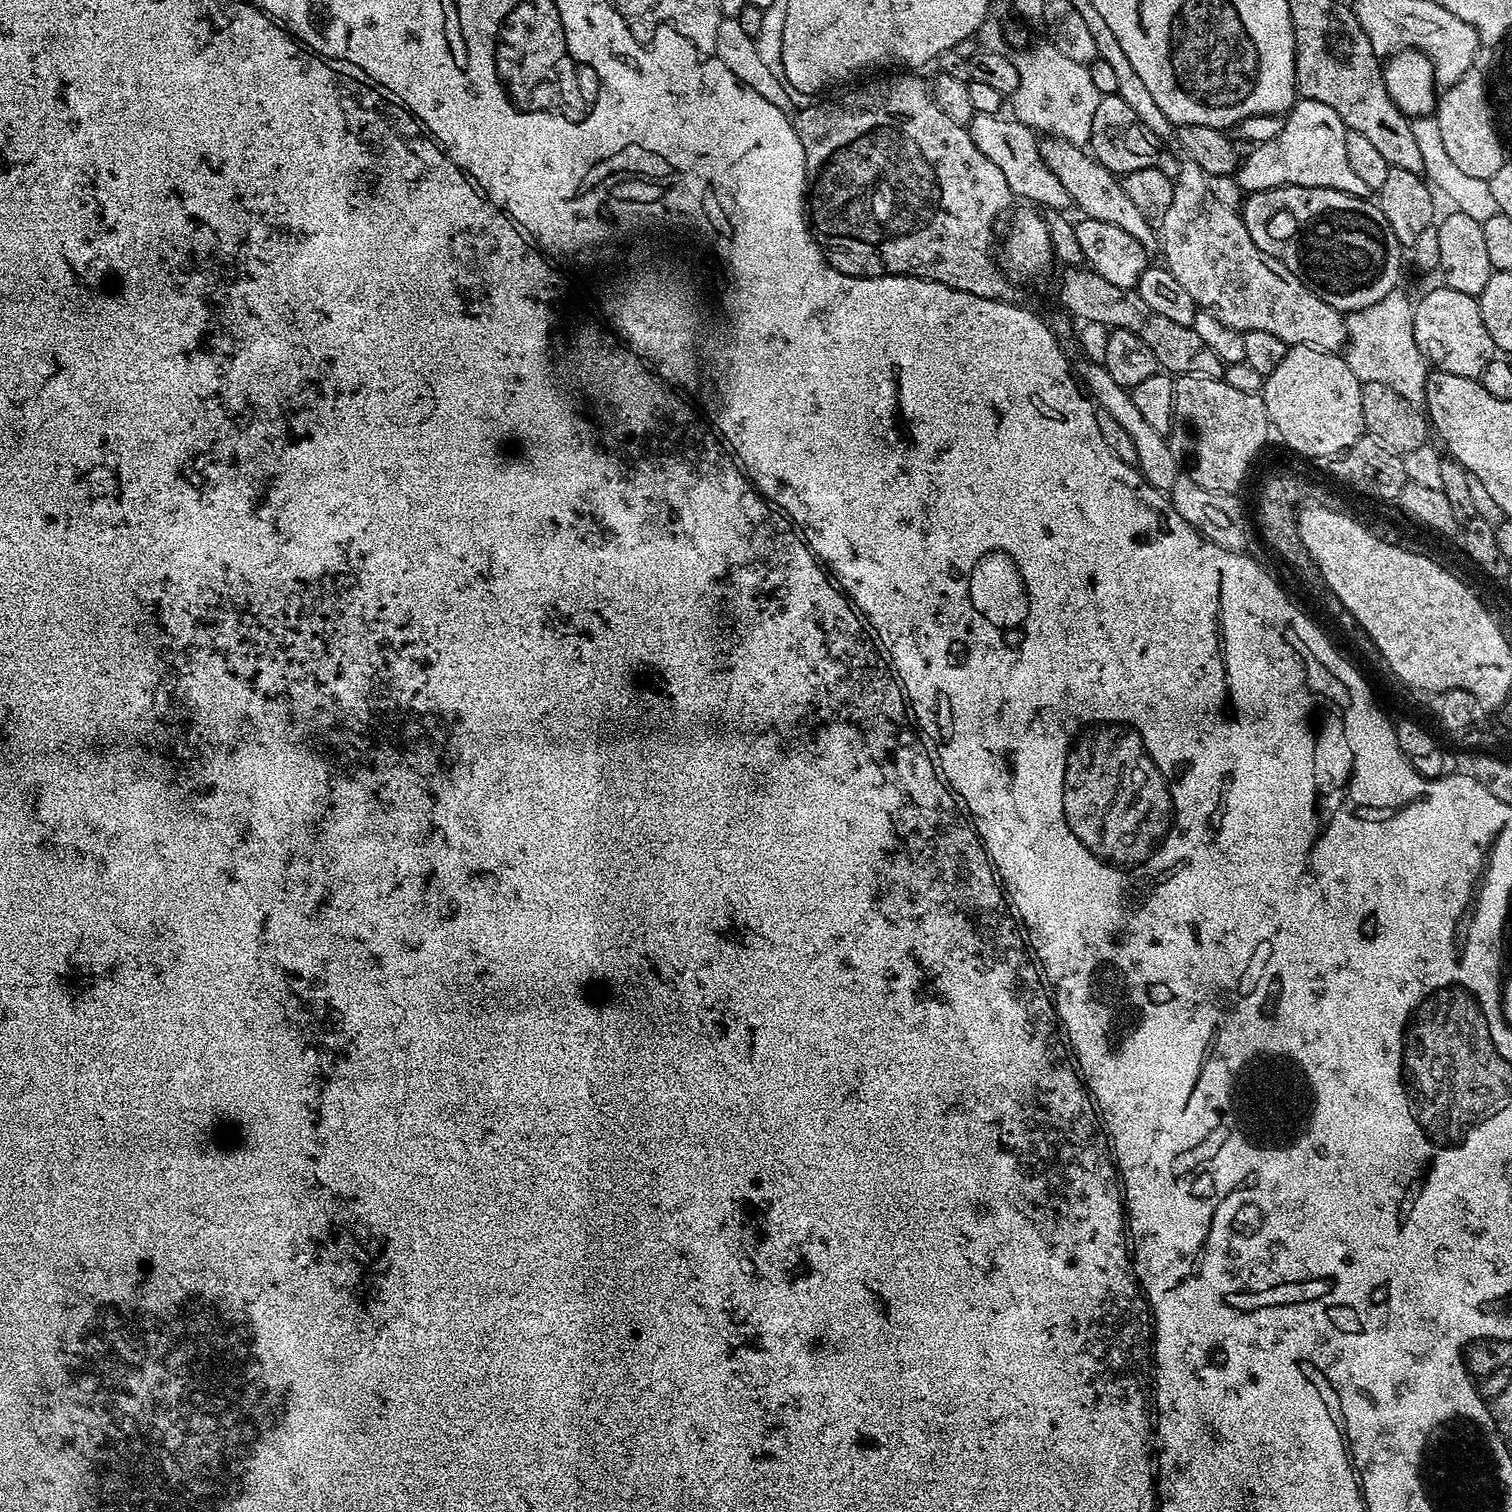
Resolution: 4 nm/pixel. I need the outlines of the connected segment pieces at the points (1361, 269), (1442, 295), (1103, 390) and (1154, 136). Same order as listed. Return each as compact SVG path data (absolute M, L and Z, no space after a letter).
M1293 184L1287 188L1267 188L1265 192L1253 192L1247 197L1248 205L1242 208L1244 225L1253 230L1264 224L1264 232L1273 240L1271 251L1279 256L1295 276L1300 277L1322 302L1342 314L1361 312L1374 302L1397 291L1400 280L1400 252L1402 246L1386 222L1379 203L1362 196L1351 196L1338 190L1325 188L1299 188Z
M1439 286L1428 292L1414 304L1414 342L1418 342L1418 350L1433 369L1450 374L1458 374L1462 378L1480 378L1487 373L1493 363L1492 355L1498 350L1486 331L1486 322L1482 322L1480 301L1470 294L1462 294L1462 290L1454 290L1447 286Z
M1097 366L1097 368L1089 370L1088 388L1087 391L1090 393L1091 399L1103 411L1105 408L1116 419L1117 426L1132 439L1132 444L1136 447L1136 456L1140 459L1140 464L1138 463L1140 475L1144 477L1146 482L1150 482L1150 486L1154 486L1160 492L1167 493L1174 486L1182 468L1176 465L1177 457L1174 455L1169 441L1162 435L1161 429L1156 428L1148 421L1143 412L1138 410L1138 406L1134 406L1129 389L1123 388L1118 382L1114 382L1114 378L1107 368Z
M1120 94L1101 95L1098 110L1094 110L1092 133L1088 139L1091 155L1097 164L1108 168L1114 174L1155 168L1162 151L1160 136L1150 125L1136 121L1135 110L1122 97Z

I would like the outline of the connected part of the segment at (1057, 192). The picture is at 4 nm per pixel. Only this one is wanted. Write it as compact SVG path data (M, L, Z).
M977 112L972 117L971 124L967 125L968 133L972 136L974 146L1006 174L1006 182L1010 190L1017 197L1026 196L1038 204L1045 204L1048 210L1064 210L1069 207L1068 191L1058 182L1058 174L1046 166L1046 162L1040 153L1041 141L1037 133L1027 124L1020 123L1015 118L1003 120L1003 115Z

